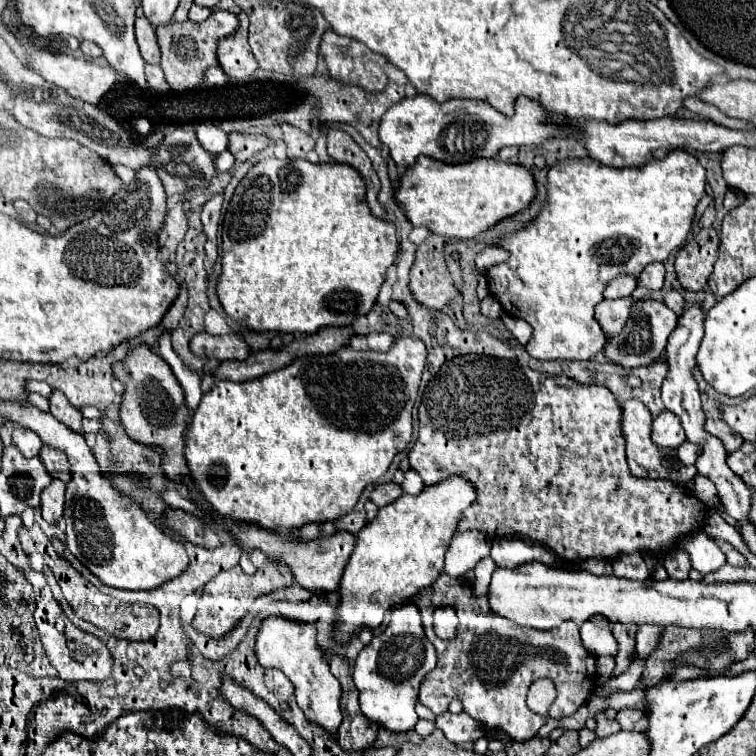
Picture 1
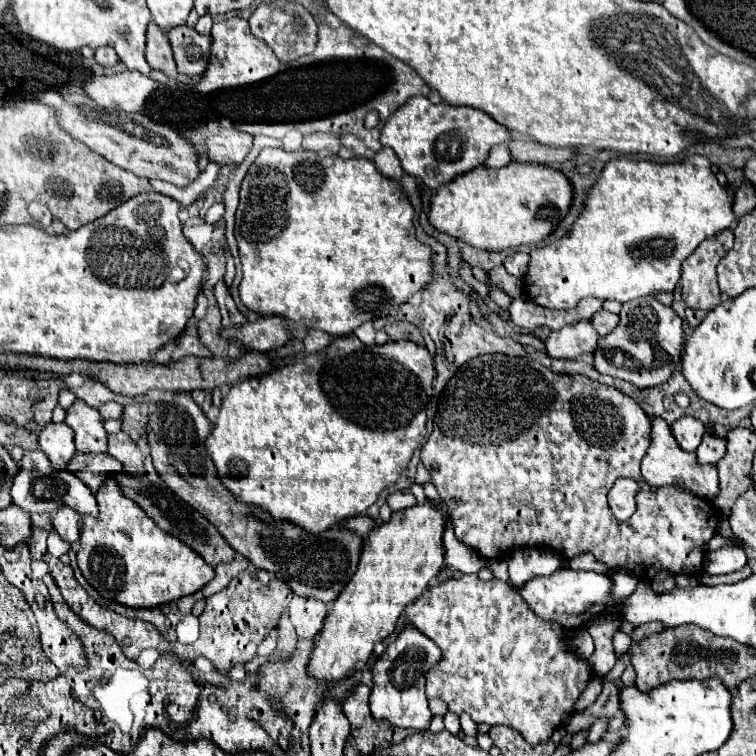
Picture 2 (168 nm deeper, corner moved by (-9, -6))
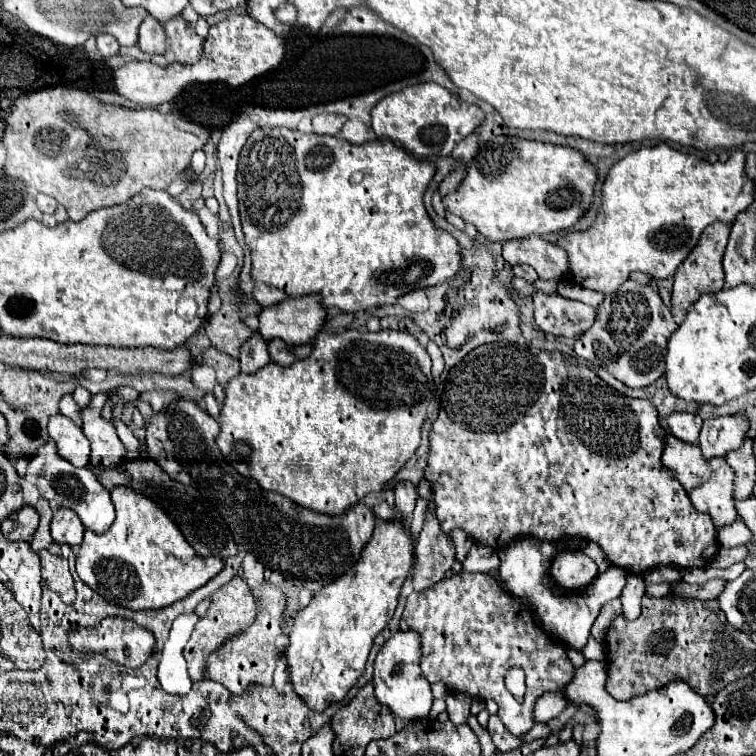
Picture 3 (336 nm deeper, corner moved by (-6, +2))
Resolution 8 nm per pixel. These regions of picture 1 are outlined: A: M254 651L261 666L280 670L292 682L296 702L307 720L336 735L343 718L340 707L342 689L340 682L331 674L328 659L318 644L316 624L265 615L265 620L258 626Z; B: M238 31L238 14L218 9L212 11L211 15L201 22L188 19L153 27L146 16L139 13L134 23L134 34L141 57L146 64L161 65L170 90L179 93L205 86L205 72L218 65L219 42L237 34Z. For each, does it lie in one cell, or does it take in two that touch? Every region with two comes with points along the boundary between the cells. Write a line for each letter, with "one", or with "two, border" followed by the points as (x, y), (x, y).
A: one
B: two, border (156, 27), (155, 38), (159, 48), (160, 64)

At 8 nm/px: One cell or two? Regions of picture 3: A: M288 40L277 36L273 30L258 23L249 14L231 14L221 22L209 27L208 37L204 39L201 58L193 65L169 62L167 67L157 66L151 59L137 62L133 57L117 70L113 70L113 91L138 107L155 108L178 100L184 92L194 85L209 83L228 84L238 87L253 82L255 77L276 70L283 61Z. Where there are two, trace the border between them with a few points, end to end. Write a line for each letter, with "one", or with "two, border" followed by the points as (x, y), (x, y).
A: one

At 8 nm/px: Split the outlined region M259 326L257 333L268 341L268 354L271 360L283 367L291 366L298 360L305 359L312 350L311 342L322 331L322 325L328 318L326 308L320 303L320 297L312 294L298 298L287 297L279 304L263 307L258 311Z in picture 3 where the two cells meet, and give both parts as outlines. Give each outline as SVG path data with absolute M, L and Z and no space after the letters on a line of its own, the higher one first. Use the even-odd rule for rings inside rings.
M312 294L298 298L287 297L279 304L263 307L258 311L257 318L259 318L259 326L256 332L263 340L271 341L279 338L284 340L285 344L296 345L311 343L315 340L316 334L322 331L322 325L328 318L328 312L320 303L320 297Z
M274 338L268 341L268 354L271 360L283 367L291 366L298 360L305 359L312 350L311 343L288 345L284 340Z

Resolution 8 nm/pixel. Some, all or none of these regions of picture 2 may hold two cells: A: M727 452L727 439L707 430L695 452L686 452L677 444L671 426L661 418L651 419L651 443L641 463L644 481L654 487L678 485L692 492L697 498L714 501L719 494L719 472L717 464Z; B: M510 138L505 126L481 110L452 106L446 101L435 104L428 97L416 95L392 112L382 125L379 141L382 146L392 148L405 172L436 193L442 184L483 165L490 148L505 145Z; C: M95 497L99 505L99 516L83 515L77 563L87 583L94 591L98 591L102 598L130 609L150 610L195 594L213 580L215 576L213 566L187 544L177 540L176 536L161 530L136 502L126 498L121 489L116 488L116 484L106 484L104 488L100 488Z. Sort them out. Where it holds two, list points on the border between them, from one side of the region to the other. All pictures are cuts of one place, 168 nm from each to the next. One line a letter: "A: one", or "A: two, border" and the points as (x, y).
A: two, border (695, 452), (696, 459), (700, 463), (716, 465)
B: one
C: one

